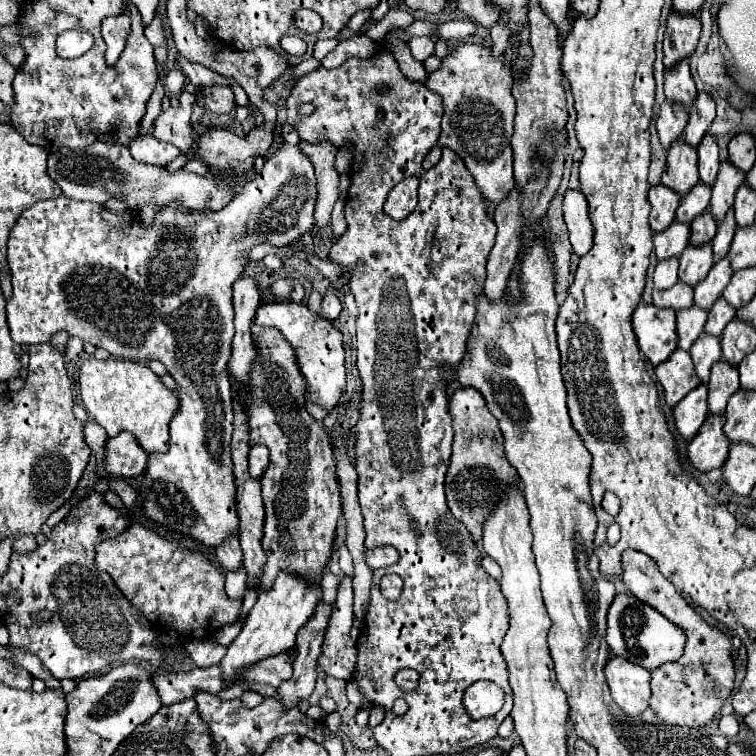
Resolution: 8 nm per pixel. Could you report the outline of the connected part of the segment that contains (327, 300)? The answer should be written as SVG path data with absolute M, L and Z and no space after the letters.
M331 284L327 288L327 293L322 299L321 303L321 316L329 320L338 318L342 311L342 305L338 297L334 294L335 287Z

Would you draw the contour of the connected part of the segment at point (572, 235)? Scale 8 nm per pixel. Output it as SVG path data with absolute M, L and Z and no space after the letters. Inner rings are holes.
M567 191L563 201L563 213L565 223L569 227L569 239L573 245L573 251L581 257L591 251L593 247L593 225L589 219L589 207L587 199L581 191Z

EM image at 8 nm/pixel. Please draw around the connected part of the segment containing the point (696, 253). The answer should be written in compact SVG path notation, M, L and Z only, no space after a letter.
M687 245L687 249L681 255L681 265L679 265L679 279L685 281L687 285L695 287L703 277L707 277L709 269L713 267L713 249L711 245Z

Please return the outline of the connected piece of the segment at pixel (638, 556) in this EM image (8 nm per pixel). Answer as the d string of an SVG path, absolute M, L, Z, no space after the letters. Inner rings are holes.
M627 549L623 551L623 583L629 593L633 593L645 605L657 609L679 625L685 631L685 651L673 663L665 663L659 669L651 671L651 709L665 725L685 725L685 727L703 727L707 725L725 705L725 699L733 691L735 683L735 665L733 665L733 643L727 633L709 625L661 575L657 563L641 551Z

